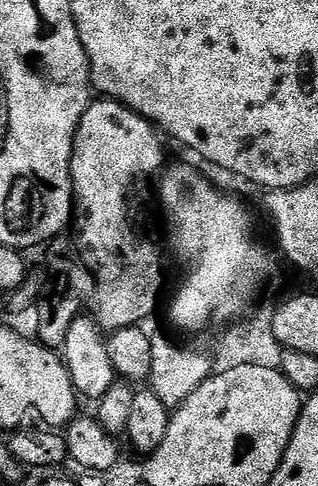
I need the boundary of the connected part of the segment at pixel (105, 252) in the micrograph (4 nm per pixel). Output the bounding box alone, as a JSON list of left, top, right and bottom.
[71,98,167,334]

